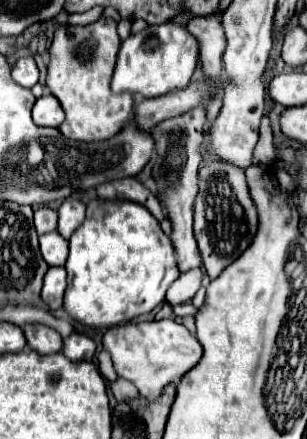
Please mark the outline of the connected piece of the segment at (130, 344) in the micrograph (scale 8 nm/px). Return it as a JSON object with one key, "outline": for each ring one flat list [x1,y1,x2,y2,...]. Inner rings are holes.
{"outline":[[152,320,138,324,124,324,110,328,102,338,104,350,112,354,116,374,130,380,138,392,152,400,164,390,166,384,180,380,202,358,202,346,194,334,190,334,176,320]]}

